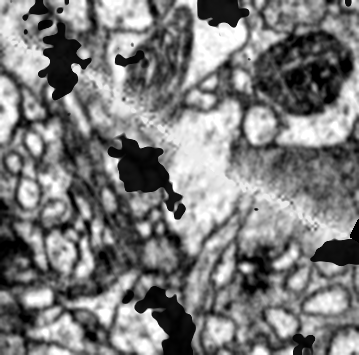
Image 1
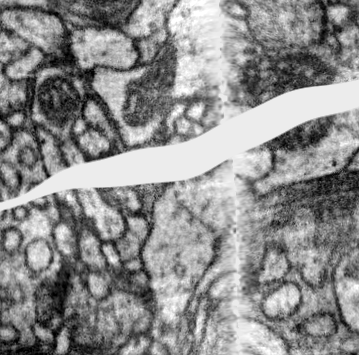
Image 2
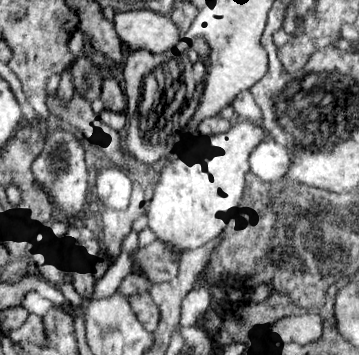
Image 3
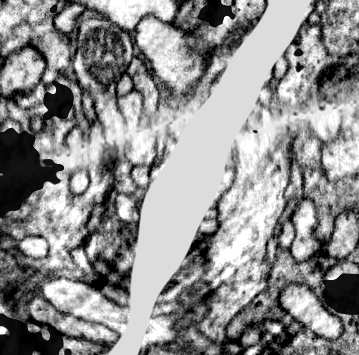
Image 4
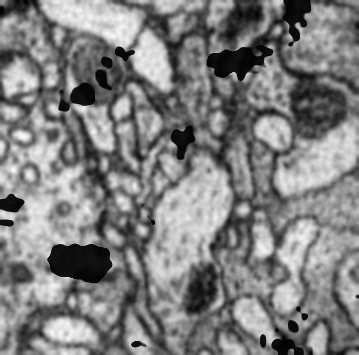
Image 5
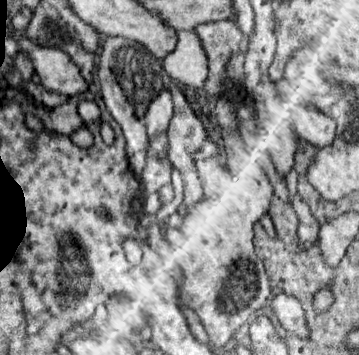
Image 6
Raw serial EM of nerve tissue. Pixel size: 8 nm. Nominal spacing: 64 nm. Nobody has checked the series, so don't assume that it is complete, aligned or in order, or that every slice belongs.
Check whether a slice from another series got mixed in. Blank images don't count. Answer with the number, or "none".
none

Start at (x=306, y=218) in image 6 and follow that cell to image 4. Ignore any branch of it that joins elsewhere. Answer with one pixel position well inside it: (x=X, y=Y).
(x=306, y=218)

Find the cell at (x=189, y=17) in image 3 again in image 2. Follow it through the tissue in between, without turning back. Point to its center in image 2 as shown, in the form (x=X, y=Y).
(x=149, y=47)

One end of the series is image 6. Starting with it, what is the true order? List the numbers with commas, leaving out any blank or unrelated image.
6, 5, 4, 2, 1, 3

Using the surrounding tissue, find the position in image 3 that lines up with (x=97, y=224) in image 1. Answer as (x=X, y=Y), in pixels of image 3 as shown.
(x=80, y=230)

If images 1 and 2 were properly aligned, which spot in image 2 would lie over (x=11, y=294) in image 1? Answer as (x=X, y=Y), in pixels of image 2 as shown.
(x=2, y=352)

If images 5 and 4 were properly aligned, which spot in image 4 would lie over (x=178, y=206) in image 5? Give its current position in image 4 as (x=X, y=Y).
(x=238, y=200)

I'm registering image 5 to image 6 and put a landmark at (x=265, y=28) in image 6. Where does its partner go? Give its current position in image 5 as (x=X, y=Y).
(x=225, y=19)

